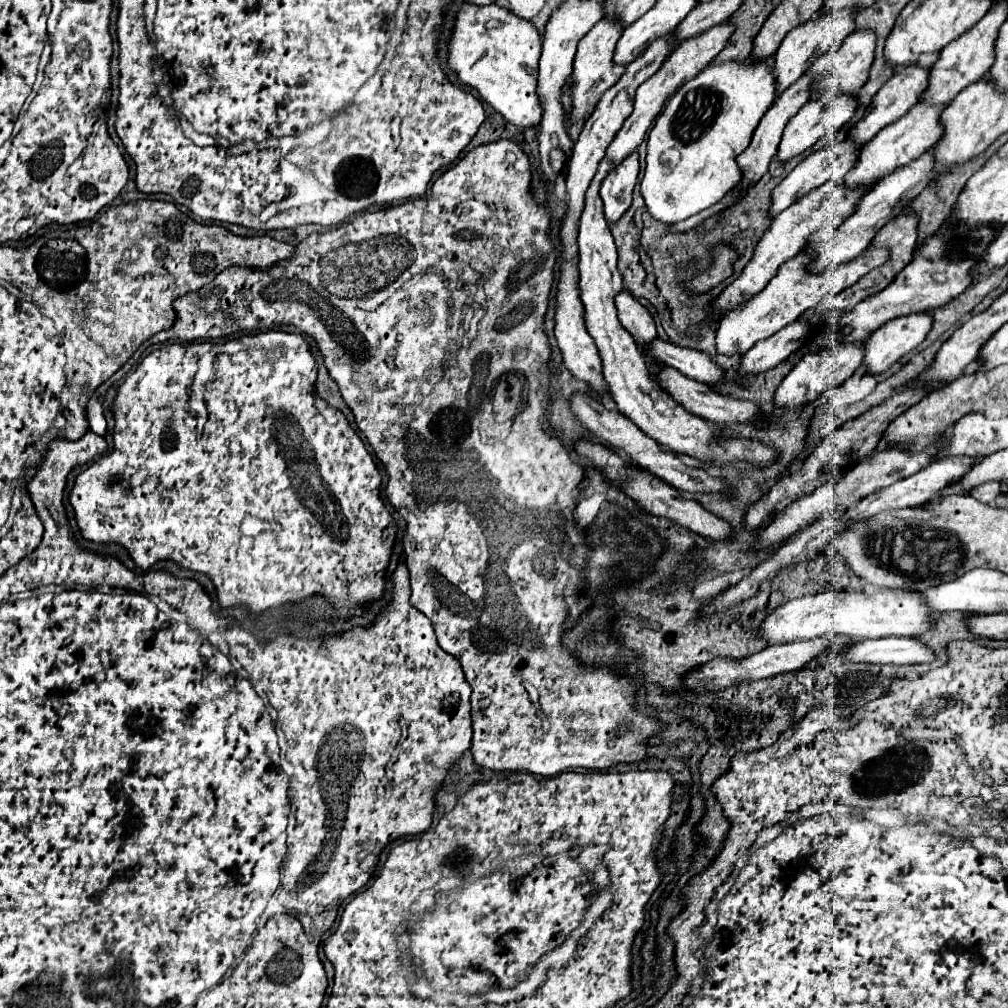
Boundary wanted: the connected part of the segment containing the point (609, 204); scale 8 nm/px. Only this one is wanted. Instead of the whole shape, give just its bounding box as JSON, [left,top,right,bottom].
[600,151,638,221]

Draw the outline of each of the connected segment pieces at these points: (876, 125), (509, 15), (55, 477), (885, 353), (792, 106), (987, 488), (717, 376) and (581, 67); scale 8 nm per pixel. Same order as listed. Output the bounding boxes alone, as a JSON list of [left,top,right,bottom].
[[850,65,928,143],[448,3,542,129],[26,431,106,525],[864,313,932,373],[736,73,812,187],[968,483,1000,503],[648,339,726,385],[572,19,626,125]]

